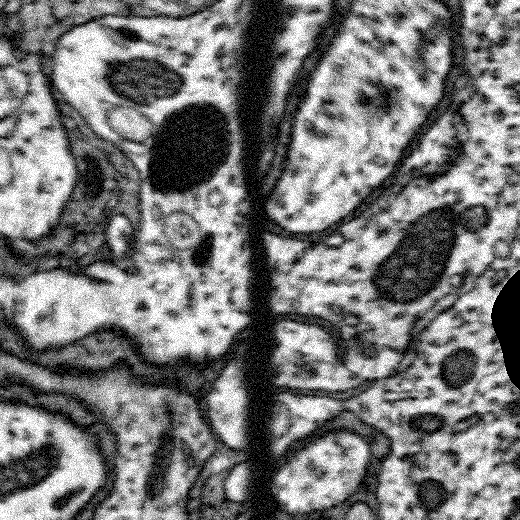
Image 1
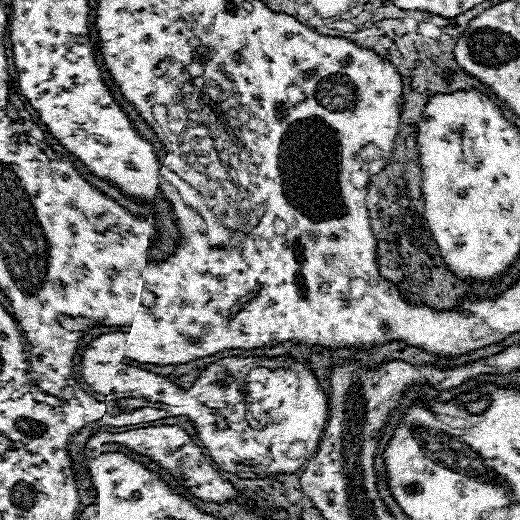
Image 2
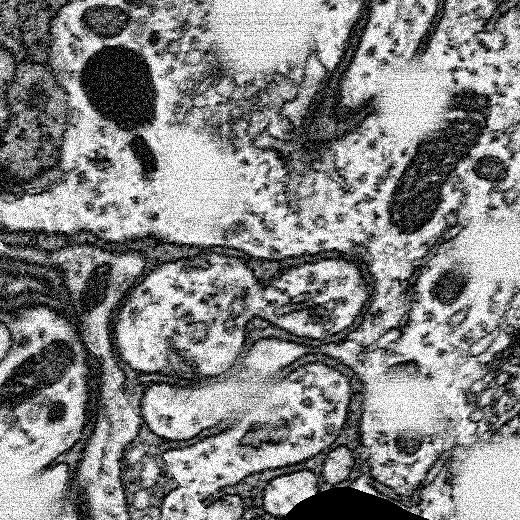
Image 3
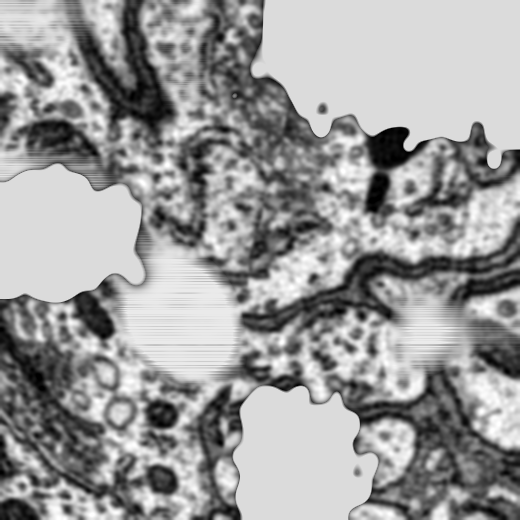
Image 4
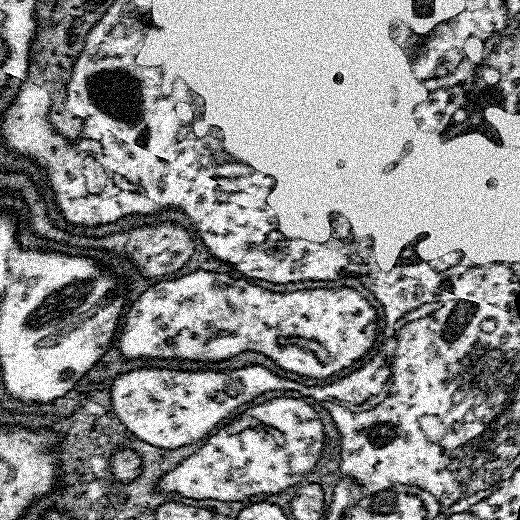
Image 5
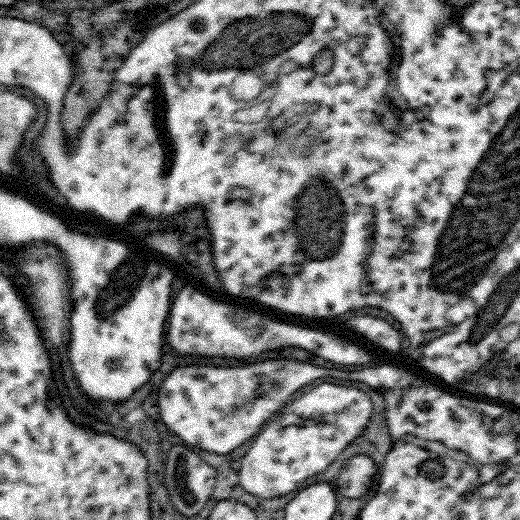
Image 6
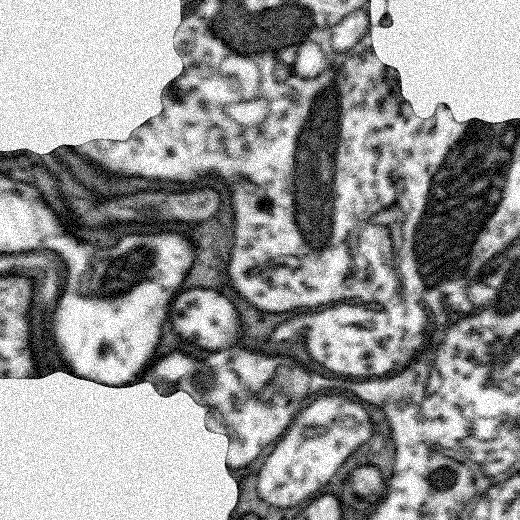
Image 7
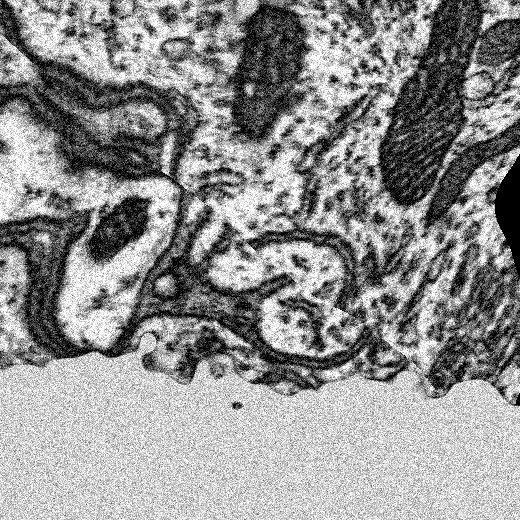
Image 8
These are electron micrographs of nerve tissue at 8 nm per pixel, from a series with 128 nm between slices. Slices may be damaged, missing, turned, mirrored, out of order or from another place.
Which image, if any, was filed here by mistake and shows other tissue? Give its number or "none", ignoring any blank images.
none

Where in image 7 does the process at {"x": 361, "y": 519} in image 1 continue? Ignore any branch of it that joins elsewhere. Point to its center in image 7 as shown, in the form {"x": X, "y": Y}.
{"x": 362, "y": 487}

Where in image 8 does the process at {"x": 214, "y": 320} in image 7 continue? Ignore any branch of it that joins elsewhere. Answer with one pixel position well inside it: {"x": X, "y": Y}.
{"x": 167, "y": 286}

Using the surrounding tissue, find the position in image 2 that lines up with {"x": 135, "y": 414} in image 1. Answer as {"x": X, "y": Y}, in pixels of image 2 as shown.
{"x": 381, "y": 439}

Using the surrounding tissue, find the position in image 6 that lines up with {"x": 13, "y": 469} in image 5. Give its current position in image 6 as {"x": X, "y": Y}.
{"x": 85, "y": 512}

